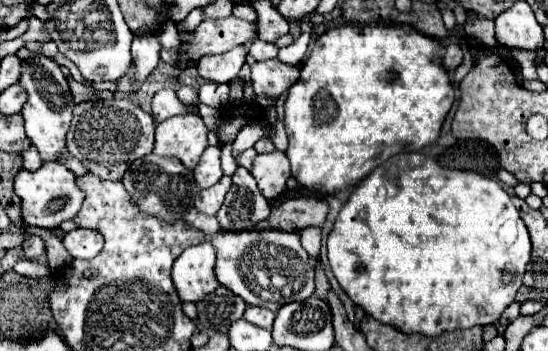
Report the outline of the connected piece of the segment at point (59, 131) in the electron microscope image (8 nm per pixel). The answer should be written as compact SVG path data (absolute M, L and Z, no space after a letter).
M41 55L31 61L23 61L23 75L21 83L27 89L27 105L23 107L25 117L25 133L31 141L31 145L39 151L39 157L43 163L61 161L61 157L67 153L65 149L65 135L69 131L69 123L73 119L73 97L69 93L69 85L65 75L61 73L59 65L53 63L49 57Z

